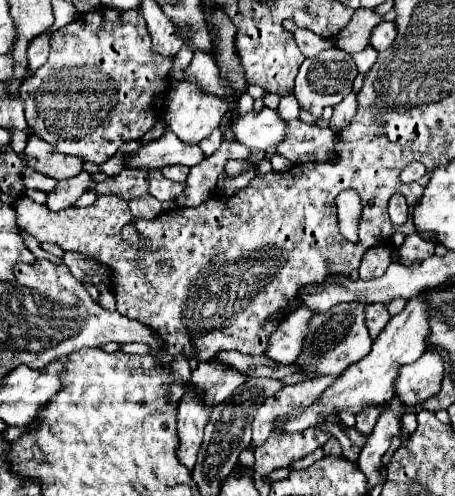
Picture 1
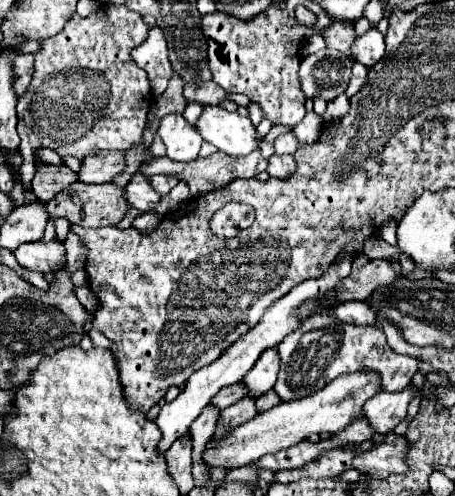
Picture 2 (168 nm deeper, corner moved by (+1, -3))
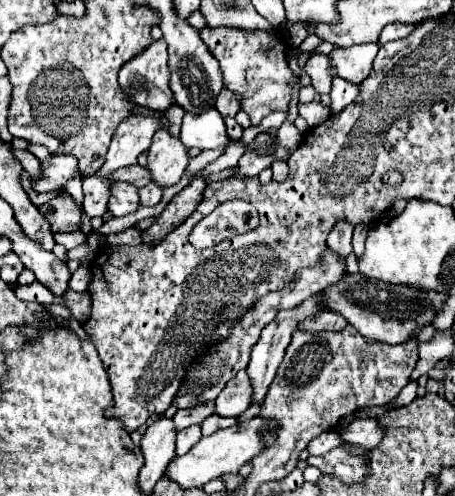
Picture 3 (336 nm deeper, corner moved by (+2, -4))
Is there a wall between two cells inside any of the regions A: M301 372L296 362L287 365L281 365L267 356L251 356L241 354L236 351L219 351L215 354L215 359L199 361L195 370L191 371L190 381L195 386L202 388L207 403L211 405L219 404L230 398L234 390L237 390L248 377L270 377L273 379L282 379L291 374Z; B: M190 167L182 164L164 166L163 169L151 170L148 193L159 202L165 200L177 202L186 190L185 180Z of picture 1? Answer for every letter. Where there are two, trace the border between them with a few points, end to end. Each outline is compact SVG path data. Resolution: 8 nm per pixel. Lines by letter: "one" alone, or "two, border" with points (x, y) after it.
A: two, border (214, 359), (222, 363), (227, 362), (234, 365), (248, 376)
B: two, border (162, 169), (161, 172), (169, 179), (184, 182)

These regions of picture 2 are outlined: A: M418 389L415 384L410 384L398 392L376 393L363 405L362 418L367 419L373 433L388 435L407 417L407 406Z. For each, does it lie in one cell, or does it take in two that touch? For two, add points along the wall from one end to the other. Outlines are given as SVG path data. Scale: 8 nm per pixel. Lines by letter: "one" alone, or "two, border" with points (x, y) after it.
A: one

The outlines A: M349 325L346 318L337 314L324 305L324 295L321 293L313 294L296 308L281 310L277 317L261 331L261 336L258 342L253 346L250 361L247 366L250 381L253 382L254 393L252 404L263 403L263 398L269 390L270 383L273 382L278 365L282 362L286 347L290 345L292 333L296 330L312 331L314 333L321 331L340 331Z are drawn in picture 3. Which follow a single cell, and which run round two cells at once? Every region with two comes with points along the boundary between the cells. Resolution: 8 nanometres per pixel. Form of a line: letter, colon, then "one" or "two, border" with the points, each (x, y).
A: two, border (326, 309), (307, 317), (298, 326), (299, 328)

